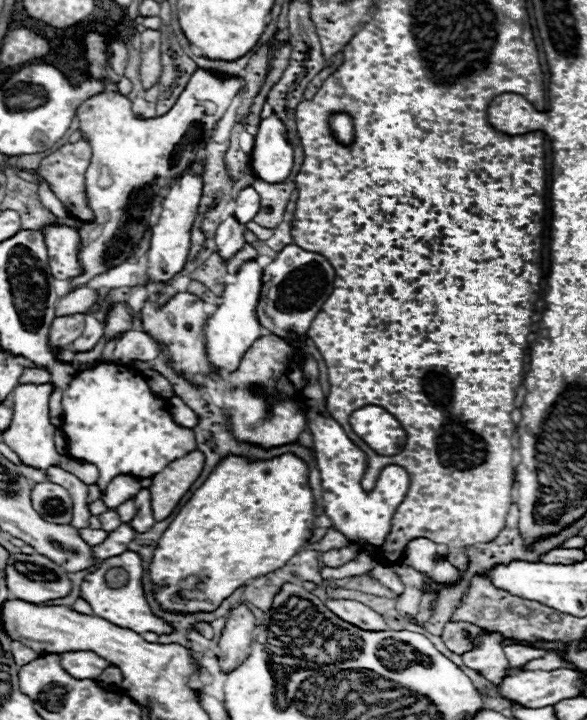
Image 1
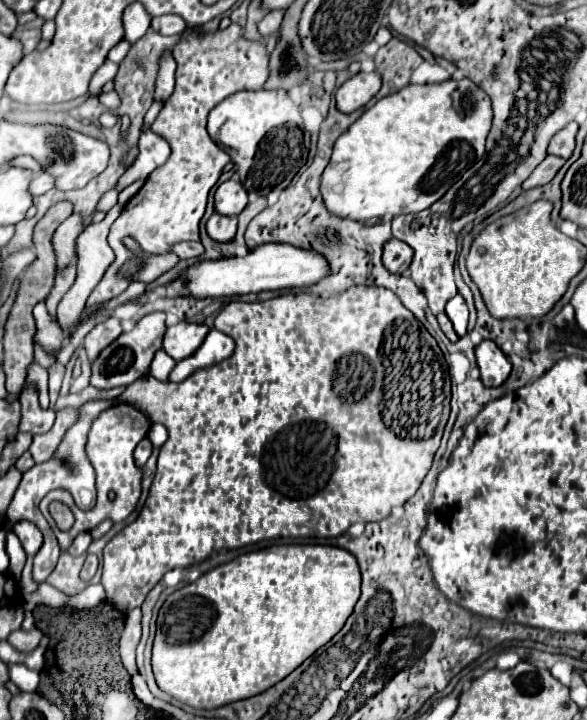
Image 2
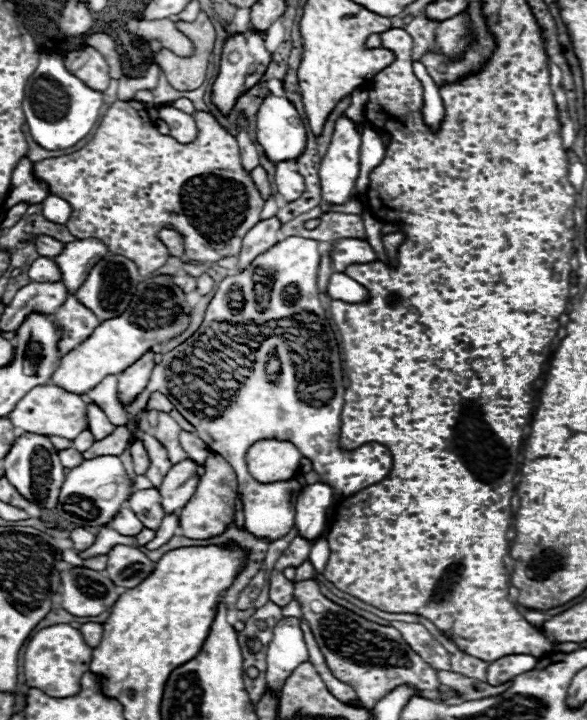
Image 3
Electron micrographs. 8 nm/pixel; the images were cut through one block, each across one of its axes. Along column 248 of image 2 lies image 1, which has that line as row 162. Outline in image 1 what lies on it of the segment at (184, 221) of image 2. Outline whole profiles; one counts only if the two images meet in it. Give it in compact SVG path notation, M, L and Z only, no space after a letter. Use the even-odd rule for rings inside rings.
M78 140L76 144L66 144L46 156L38 166L38 174L48 182L56 198L64 202L68 214L80 220L92 220L92 212L84 196L84 174L88 164L90 144L86 140Z

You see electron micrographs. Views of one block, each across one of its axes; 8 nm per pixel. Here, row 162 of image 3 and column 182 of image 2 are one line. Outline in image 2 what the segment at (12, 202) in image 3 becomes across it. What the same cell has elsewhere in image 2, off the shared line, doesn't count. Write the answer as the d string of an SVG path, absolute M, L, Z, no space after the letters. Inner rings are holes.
M166 14L166 16L156 16L152 18L152 28L158 32L158 34L164 34L164 36L174 36L174 34L182 34L188 24L178 16L178 14Z

